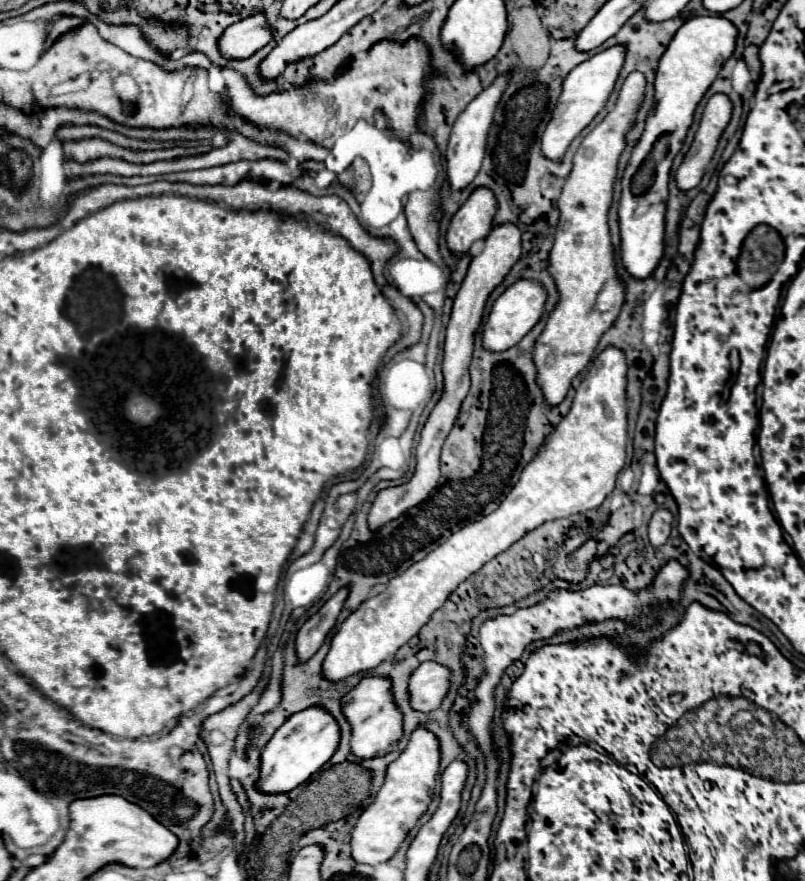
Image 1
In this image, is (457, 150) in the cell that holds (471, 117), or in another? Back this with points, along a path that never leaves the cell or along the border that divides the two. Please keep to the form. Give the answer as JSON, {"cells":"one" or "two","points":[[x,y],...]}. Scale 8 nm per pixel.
{"cells":"one","points":[[459,149]]}

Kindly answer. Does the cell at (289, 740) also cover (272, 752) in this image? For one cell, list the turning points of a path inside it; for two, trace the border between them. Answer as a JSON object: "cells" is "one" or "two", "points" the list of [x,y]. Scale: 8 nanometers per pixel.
{"cells":"one","points":[[282,744]]}

